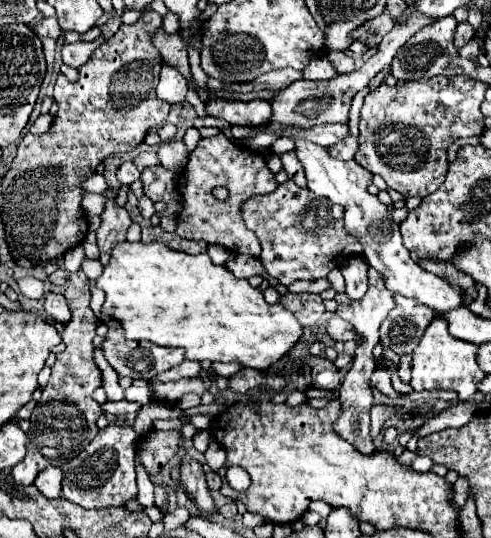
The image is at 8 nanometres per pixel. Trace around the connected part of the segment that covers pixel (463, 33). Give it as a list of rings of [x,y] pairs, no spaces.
[[[464,22],[464,24],[458,24],[458,28],[456,28],[456,48],[462,48],[464,44],[468,44],[470,42],[470,36],[474,36],[474,30],[472,30],[472,26],[468,24],[468,22]]]

